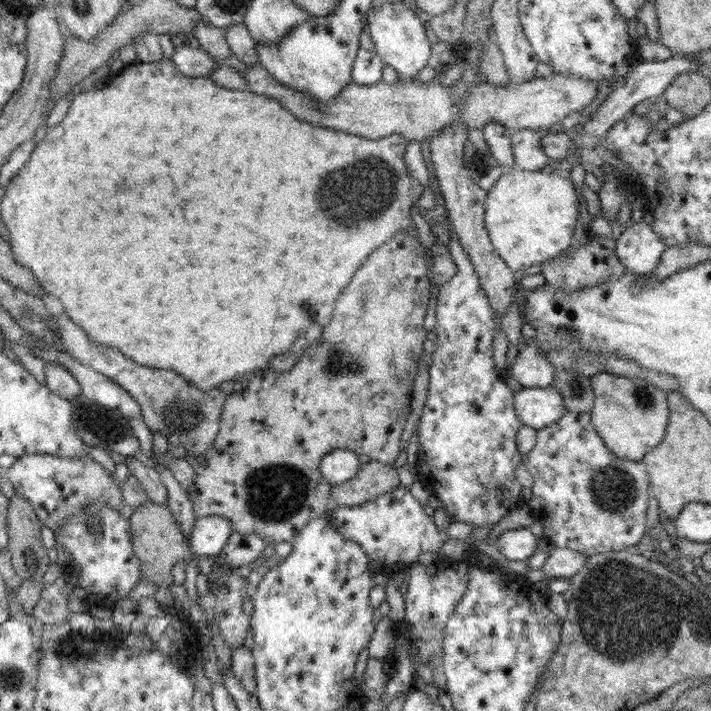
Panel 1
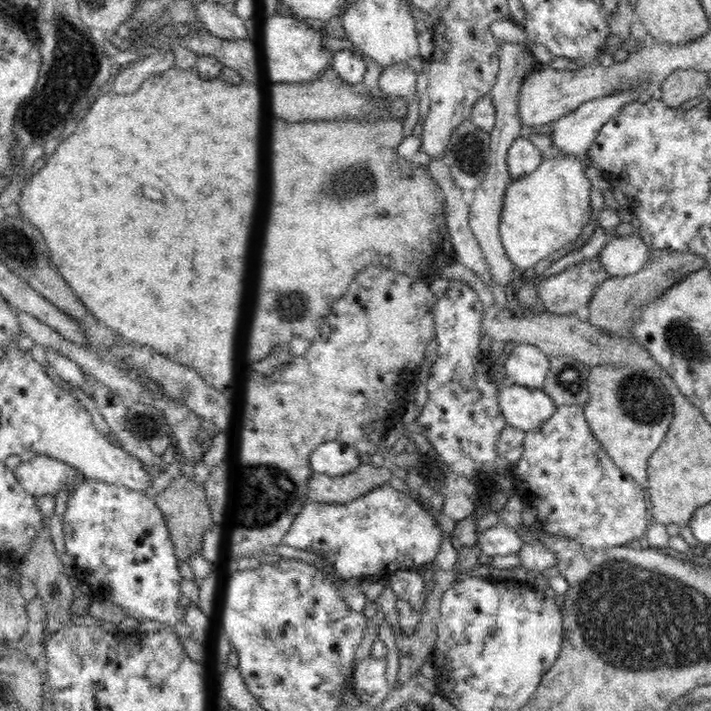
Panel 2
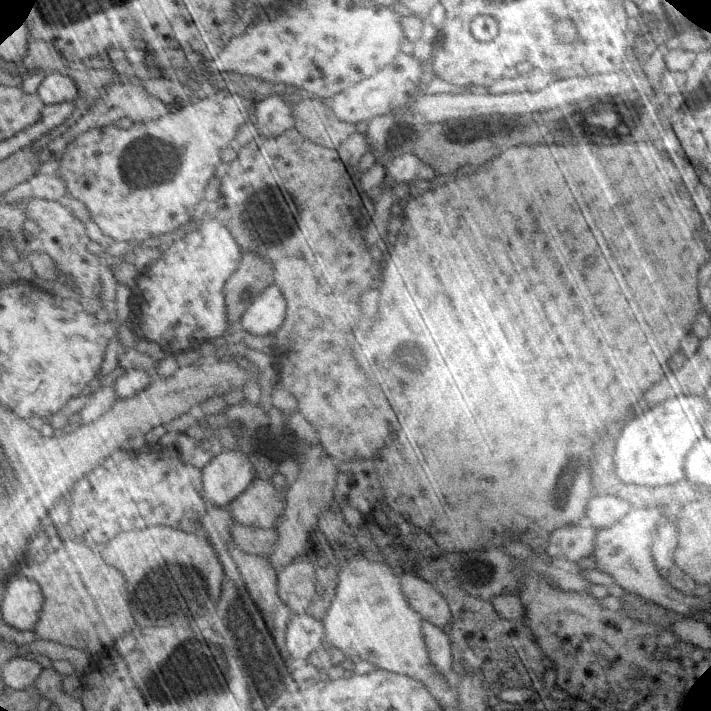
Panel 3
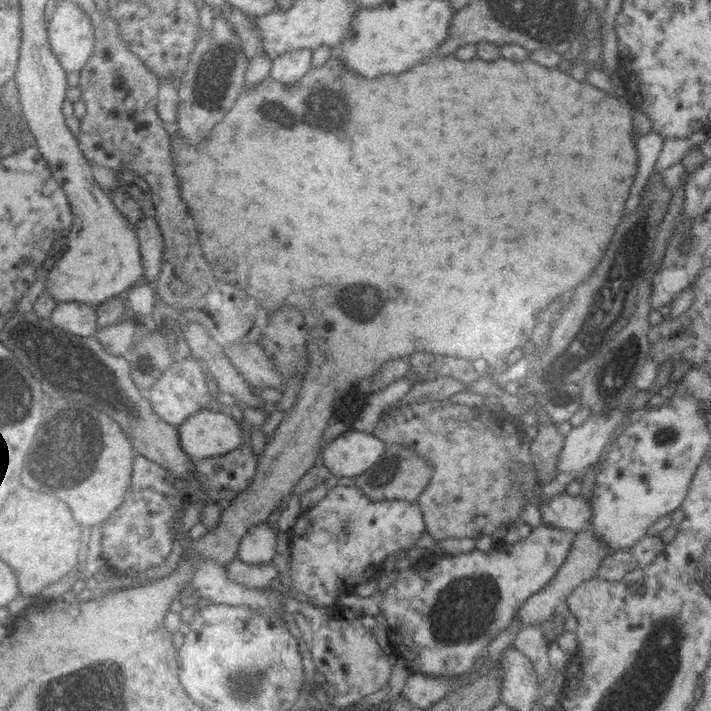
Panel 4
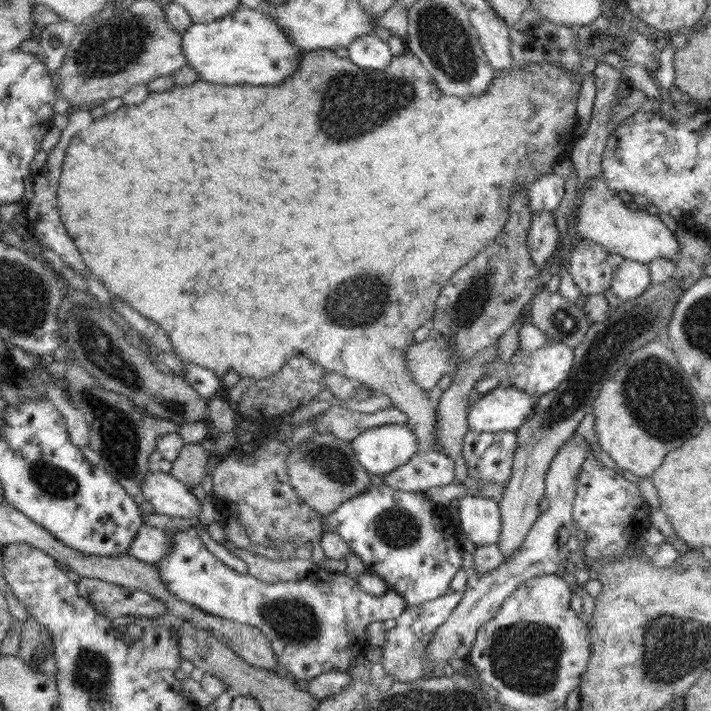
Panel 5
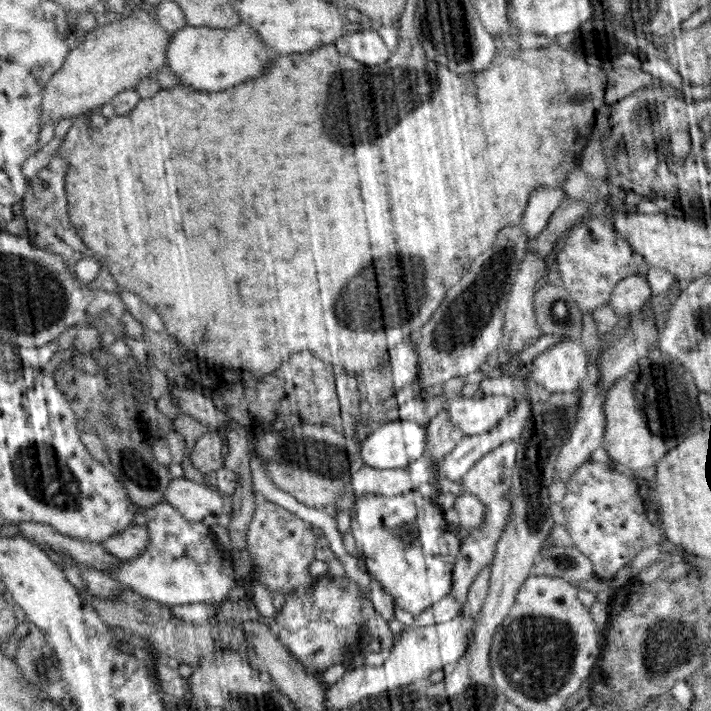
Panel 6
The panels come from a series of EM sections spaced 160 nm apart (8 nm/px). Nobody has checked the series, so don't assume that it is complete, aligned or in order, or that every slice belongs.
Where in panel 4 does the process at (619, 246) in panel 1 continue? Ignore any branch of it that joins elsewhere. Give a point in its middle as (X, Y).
(76, 318)

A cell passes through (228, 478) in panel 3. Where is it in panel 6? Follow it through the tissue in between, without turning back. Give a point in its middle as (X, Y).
(474, 416)

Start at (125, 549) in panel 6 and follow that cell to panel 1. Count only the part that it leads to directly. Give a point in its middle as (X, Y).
(209, 536)

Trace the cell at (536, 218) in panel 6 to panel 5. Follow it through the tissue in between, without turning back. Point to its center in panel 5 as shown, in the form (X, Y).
(545, 194)

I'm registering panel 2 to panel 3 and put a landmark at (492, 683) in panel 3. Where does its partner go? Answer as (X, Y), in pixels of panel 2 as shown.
(563, 74)

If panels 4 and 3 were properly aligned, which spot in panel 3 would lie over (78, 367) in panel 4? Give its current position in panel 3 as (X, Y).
(251, 612)

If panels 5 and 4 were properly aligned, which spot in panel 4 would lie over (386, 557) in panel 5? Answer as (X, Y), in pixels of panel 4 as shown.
(358, 559)

